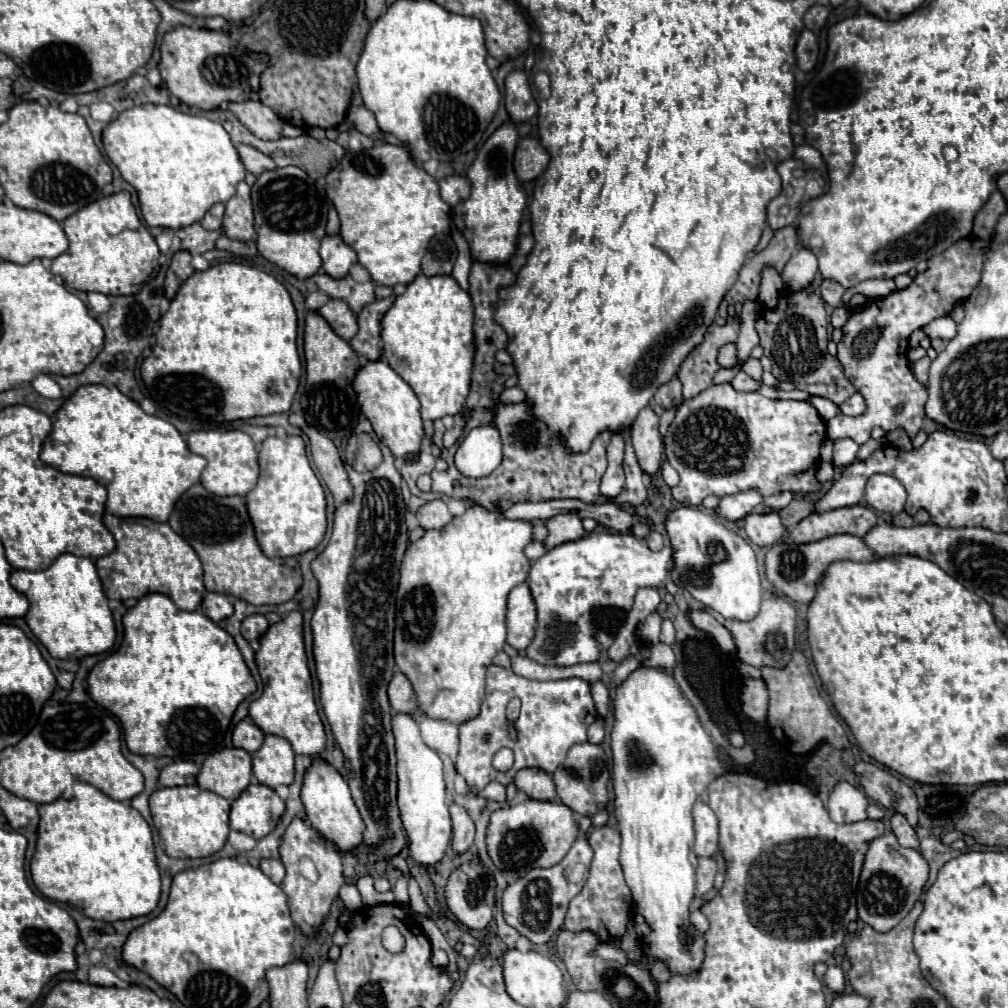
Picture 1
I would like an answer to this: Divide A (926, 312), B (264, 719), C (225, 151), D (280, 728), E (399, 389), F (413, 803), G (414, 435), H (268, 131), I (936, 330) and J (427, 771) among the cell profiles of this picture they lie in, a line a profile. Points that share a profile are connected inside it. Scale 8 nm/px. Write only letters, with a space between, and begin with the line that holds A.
A
B D
C
E G
F J
H
I

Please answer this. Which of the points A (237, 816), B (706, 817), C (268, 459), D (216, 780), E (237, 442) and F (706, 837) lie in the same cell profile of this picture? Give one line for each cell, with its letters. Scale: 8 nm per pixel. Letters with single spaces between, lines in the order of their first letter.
A
B F
C
D
E

